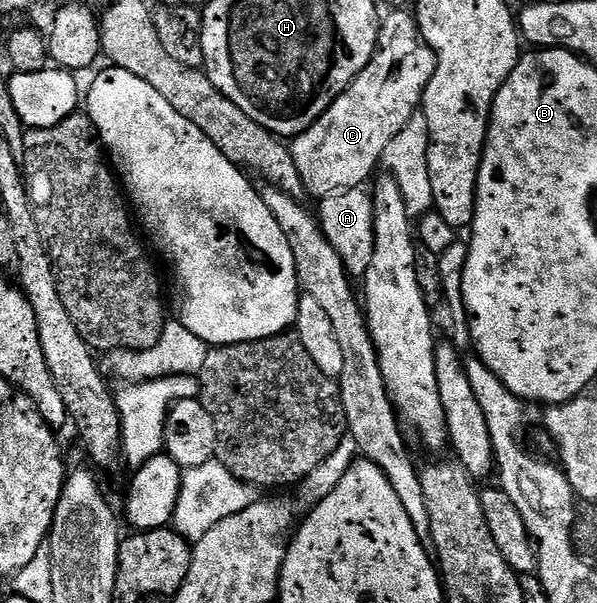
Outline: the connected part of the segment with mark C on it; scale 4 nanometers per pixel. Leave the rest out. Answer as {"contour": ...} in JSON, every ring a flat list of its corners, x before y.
{"contour":[[408,16,408,18,388,18,383,19,382,29,379,31,376,40,376,54,366,64,366,68,356,78,352,79,351,84,334,99,332,103,326,108,326,112,322,112,322,116,318,116,318,120,314,120,314,124,310,124,310,128,306,128,302,133,296,135,291,139,290,149,294,158,294,168,298,168,298,176,302,180,304,190,307,193,312,193,316,200,325,198,328,194,334,194,338,190,354,190,365,185,364,181,368,177,371,179,373,175,377,173,378,167,381,165,386,148,390,144,390,140,394,140,394,136,398,136,398,132,402,132,402,128,406,126,413,114,417,113,421,109,424,101,424,89,427,88,430,80,432,79,432,73,436,67,436,57,434,52,430,49,426,43,421,39,420,29,416,23,415,17]]}

